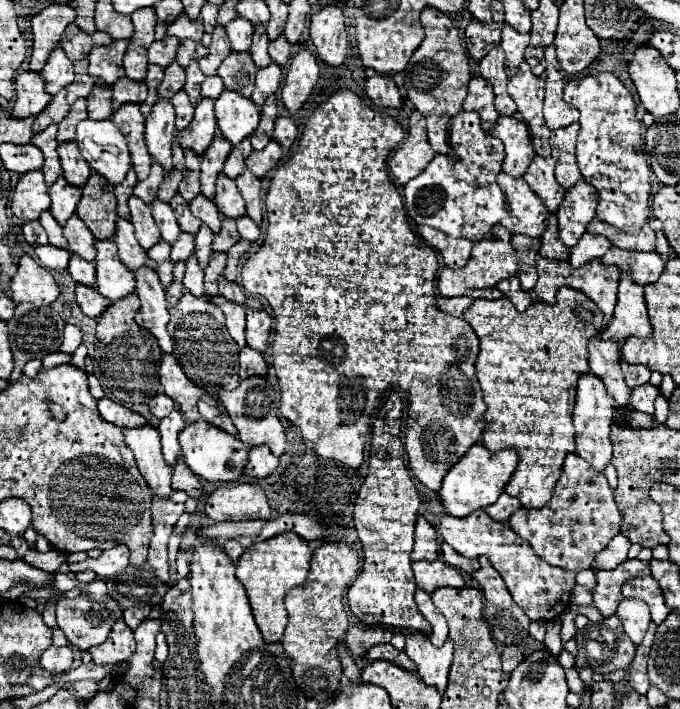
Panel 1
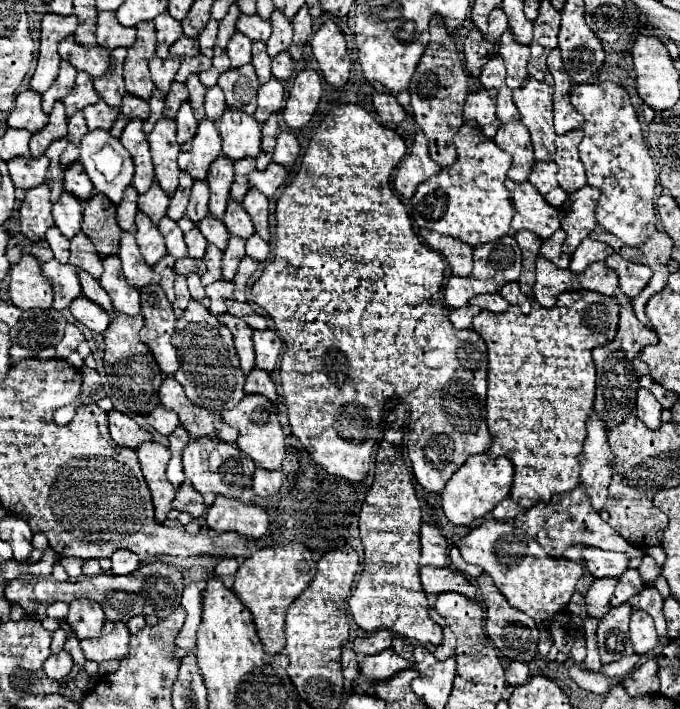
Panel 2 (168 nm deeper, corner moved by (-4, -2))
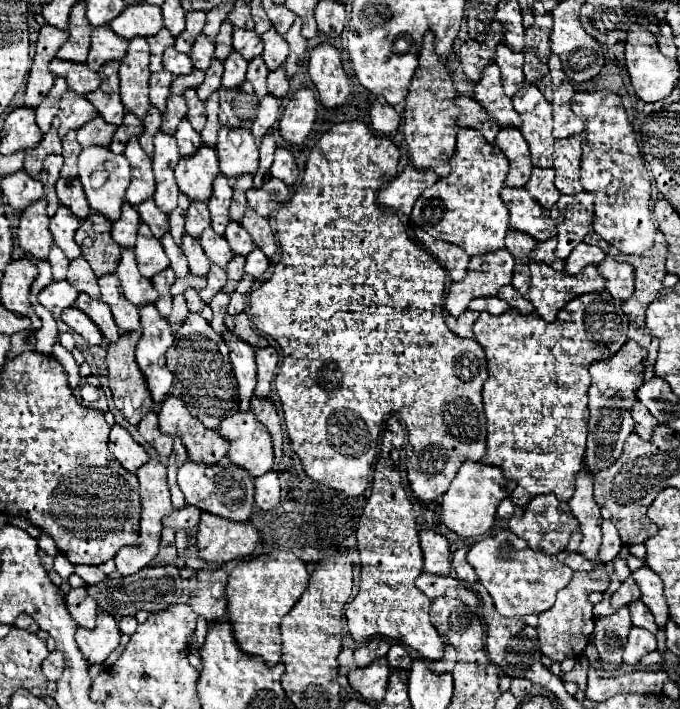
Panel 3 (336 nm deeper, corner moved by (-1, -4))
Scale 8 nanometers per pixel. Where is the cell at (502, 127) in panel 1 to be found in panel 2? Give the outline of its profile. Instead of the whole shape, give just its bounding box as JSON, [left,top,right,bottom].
[493,121,535,183]

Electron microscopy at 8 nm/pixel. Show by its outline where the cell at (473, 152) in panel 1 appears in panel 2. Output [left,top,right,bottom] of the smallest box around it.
[411,121,513,247]

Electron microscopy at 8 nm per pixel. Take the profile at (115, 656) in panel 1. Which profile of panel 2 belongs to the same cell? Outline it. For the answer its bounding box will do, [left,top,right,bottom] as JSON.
[81,621,131,663]

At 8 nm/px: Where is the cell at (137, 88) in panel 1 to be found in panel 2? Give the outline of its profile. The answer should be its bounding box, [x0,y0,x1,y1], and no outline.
[109,93,149,139]

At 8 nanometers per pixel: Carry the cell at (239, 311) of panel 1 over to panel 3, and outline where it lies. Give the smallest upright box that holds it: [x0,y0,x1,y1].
[222,331,256,411]

